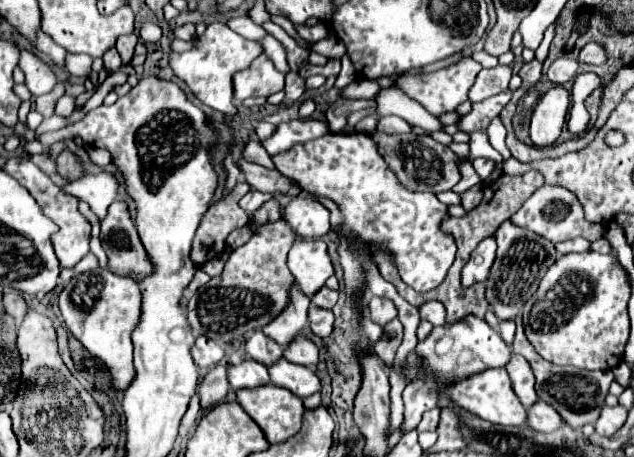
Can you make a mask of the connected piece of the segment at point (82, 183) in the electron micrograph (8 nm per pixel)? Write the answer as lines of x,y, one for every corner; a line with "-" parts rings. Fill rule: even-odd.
109,172
87,174
65,186
67,193
79,196
97,214
99,220
105,218
109,204
117,198
117,180

